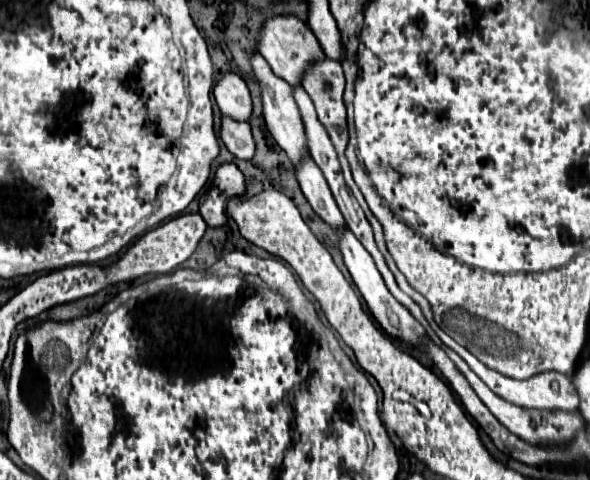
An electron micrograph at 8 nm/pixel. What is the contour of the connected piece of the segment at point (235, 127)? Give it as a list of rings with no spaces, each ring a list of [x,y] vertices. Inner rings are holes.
[[[222,116],[220,138],[236,158],[250,160],[254,156],[254,140],[248,122],[236,122],[230,116]]]

